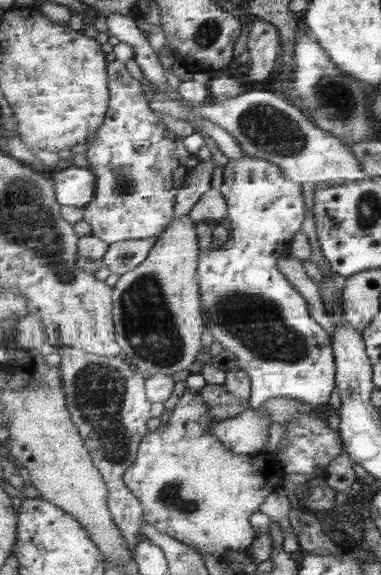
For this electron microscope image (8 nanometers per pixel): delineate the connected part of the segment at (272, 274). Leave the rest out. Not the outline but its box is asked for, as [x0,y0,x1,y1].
[198,156,337,410]

